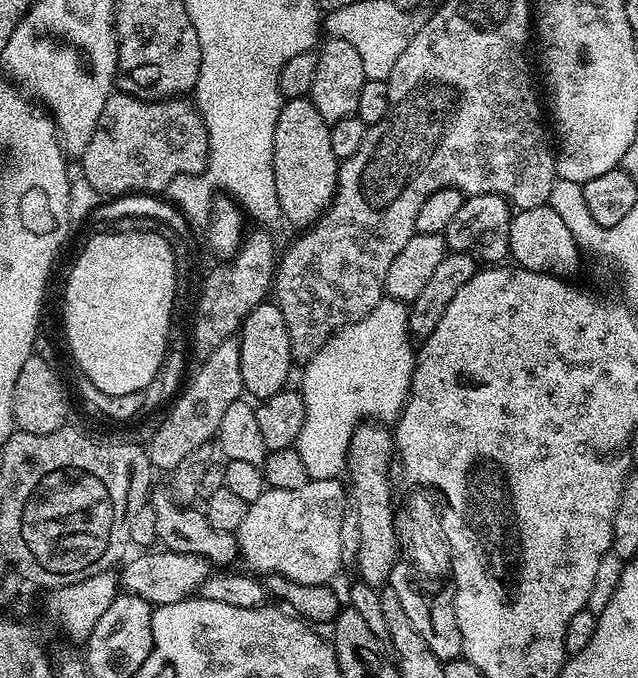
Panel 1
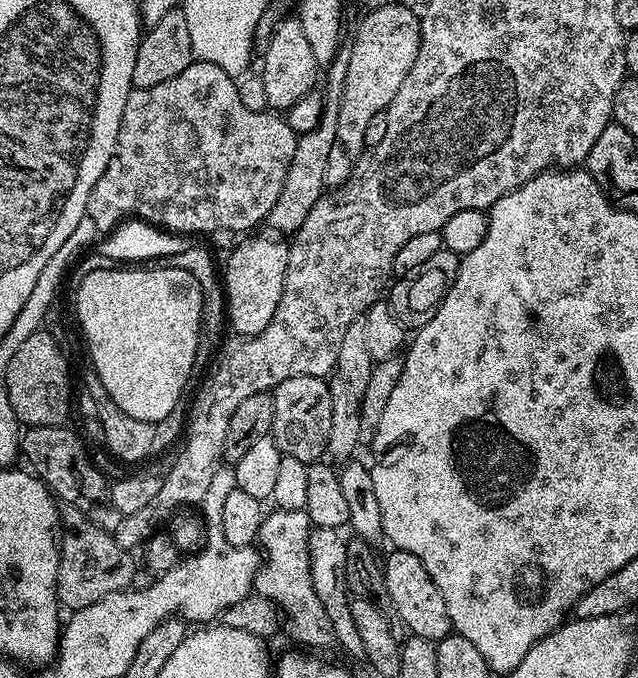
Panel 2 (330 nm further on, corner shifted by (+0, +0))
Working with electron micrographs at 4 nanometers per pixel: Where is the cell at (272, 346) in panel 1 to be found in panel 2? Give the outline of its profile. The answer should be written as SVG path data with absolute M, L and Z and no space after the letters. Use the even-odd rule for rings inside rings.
M256 236L253 240L242 241L229 254L224 272L222 268L226 320L236 336L257 336L270 326L270 318L274 318L274 310L278 310L288 265L288 244L272 236Z

